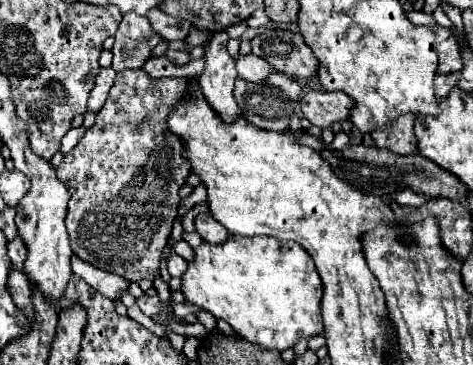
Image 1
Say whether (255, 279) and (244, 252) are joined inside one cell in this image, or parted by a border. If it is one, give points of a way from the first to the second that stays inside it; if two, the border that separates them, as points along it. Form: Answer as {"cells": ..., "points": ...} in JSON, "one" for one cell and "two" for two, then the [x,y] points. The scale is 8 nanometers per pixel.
{"cells":"one","points":[[247,266]]}

